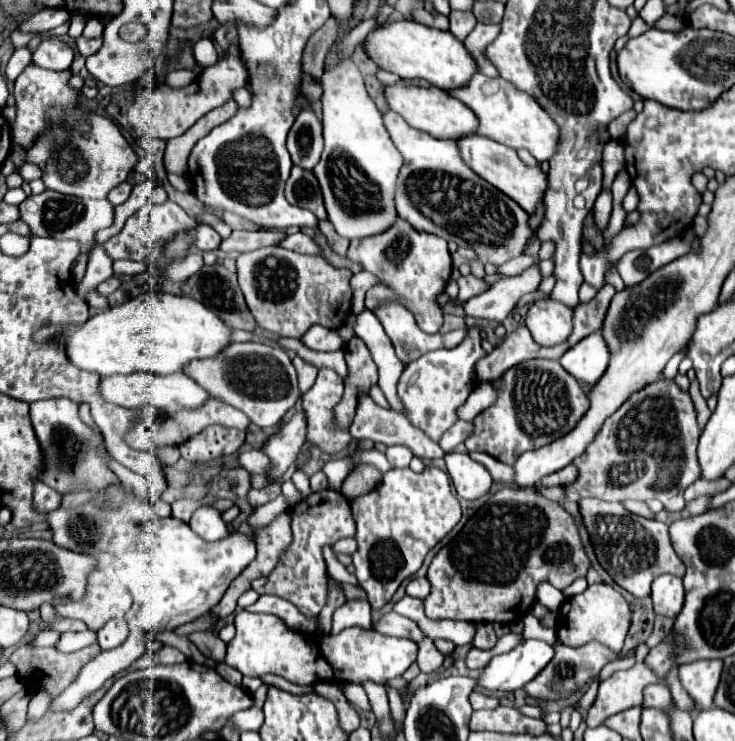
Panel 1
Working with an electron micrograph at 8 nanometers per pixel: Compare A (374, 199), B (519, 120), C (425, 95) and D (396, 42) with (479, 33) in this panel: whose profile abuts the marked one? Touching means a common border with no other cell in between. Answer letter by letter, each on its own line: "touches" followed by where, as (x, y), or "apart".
A: apart
B: touches (487, 75)
C: apart
D: touches (471, 55)

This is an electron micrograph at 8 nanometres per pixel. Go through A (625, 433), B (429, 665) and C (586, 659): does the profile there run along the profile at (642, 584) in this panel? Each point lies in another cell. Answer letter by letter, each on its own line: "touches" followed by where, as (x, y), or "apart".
A: touches (600, 499)
B: apart
C: apart

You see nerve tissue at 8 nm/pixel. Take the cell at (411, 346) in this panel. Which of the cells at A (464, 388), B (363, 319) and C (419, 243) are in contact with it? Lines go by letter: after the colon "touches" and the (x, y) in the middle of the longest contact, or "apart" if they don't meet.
A: touches (439, 349)
B: touches (388, 337)
C: touches (412, 312)

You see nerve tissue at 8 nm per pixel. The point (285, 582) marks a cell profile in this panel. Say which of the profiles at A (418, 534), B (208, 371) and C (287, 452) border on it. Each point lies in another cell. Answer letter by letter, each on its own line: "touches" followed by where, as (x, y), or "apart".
A: touches (353, 519)
B: apart
C: apart

